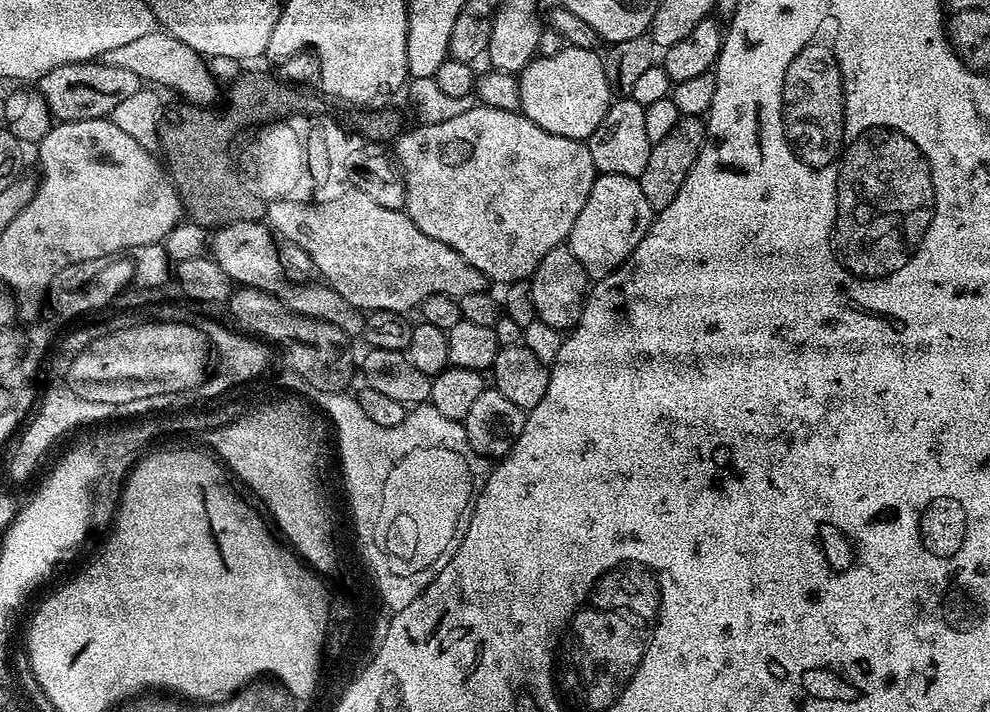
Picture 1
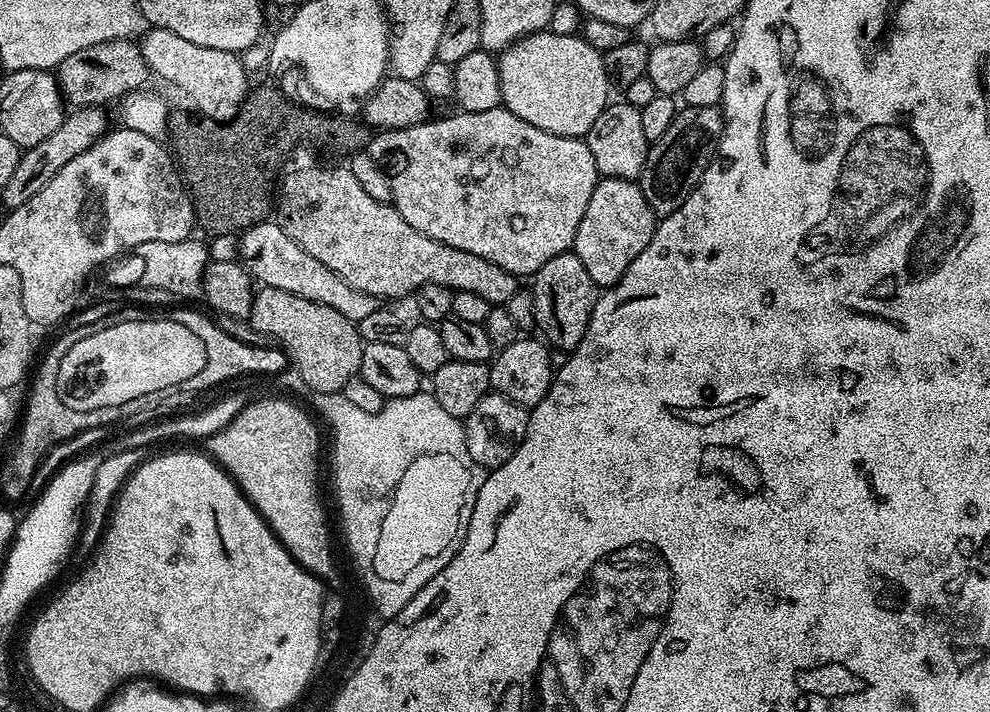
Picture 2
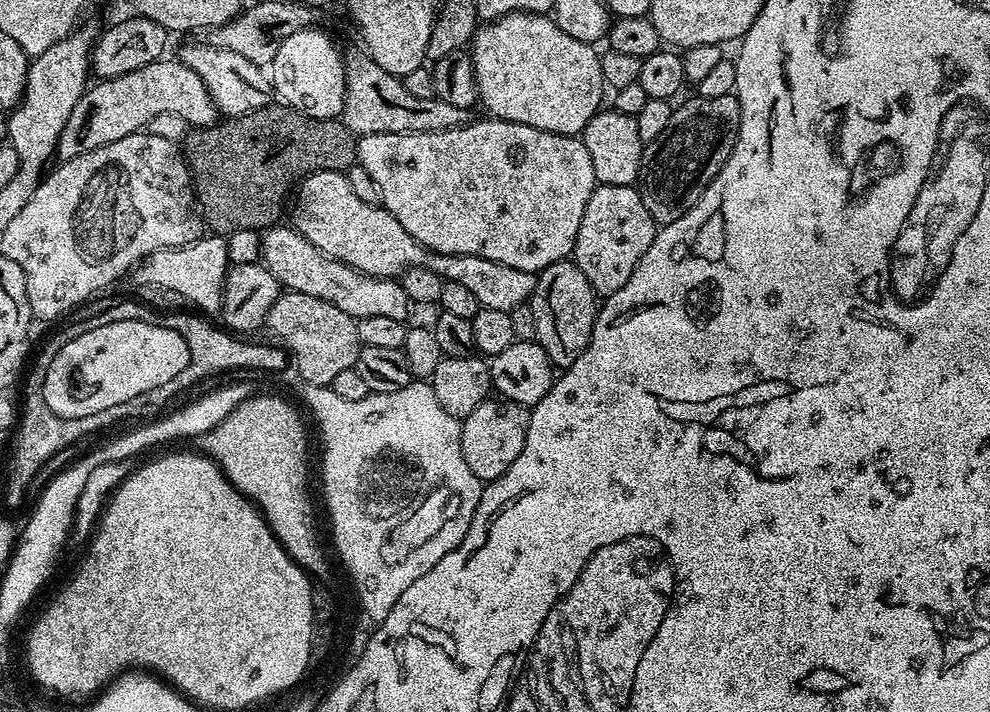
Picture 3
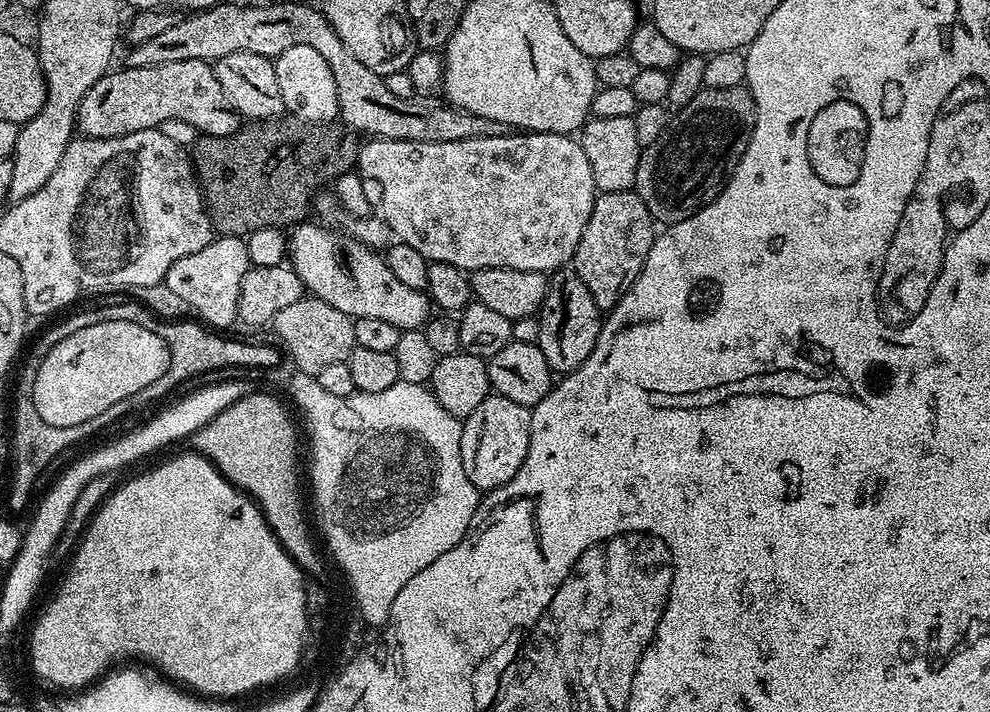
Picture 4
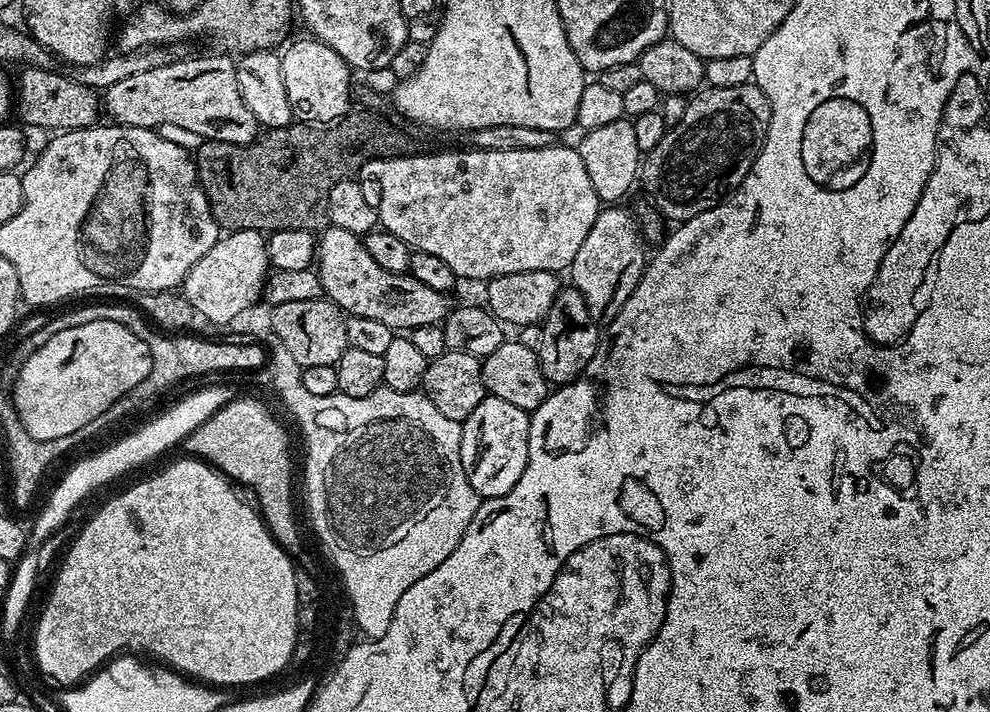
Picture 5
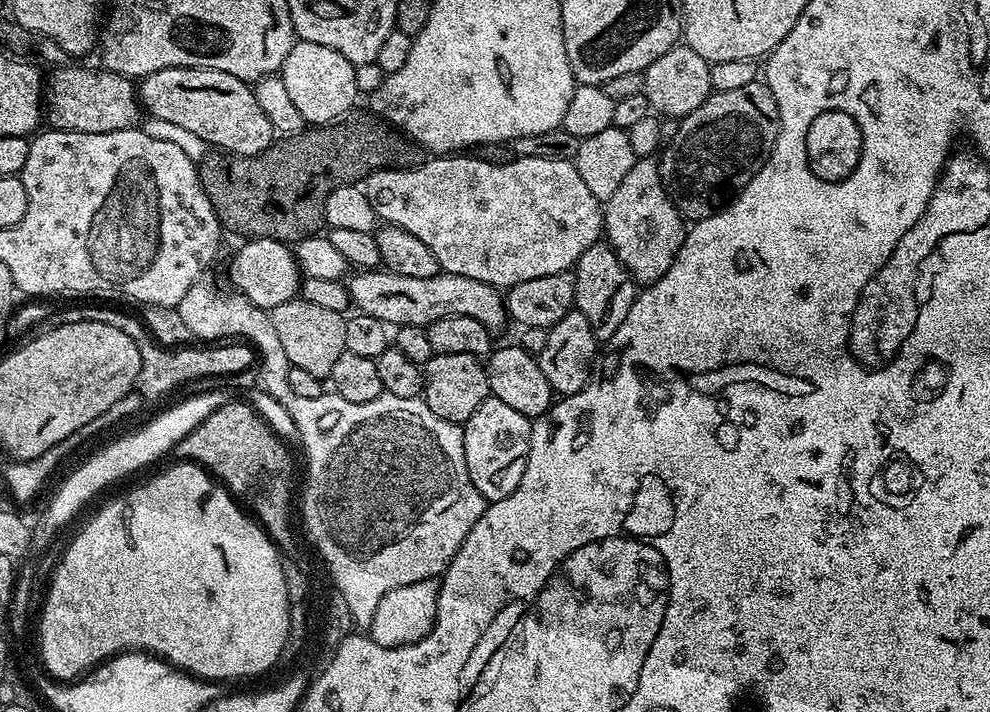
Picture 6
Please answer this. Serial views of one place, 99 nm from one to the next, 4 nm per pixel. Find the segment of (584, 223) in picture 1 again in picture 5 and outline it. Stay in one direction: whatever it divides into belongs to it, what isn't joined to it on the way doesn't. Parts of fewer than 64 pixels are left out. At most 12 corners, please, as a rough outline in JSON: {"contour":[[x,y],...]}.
{"contour":[[601,207],[570,269],[598,326],[646,263],[636,220]]}

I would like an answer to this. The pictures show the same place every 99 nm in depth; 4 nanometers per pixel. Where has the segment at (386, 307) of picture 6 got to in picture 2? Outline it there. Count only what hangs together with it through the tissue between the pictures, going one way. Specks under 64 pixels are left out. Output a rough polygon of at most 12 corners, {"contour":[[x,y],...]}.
{"contour":[[275,222],[239,233],[253,281],[358,322],[377,297],[354,290]]}

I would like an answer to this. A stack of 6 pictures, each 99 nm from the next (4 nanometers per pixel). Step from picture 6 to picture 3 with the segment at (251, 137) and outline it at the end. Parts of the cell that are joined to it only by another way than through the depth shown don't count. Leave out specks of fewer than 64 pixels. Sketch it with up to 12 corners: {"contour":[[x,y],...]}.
{"contour":[[179,58],[85,88],[55,159],[118,142],[157,114],[217,123]]}

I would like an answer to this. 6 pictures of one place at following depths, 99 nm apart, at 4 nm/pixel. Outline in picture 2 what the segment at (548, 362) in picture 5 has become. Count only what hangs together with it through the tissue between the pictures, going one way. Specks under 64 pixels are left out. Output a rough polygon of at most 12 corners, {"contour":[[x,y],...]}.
{"contour":[[575,251],[534,274],[536,328],[553,349],[582,342],[598,289]]}

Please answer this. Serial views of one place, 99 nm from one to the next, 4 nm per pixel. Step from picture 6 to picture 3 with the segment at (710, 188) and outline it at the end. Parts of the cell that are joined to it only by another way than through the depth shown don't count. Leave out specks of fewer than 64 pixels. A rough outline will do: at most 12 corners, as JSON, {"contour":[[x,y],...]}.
{"contour":[[735,95],[677,107],[644,145],[638,191],[663,226],[734,150]]}

